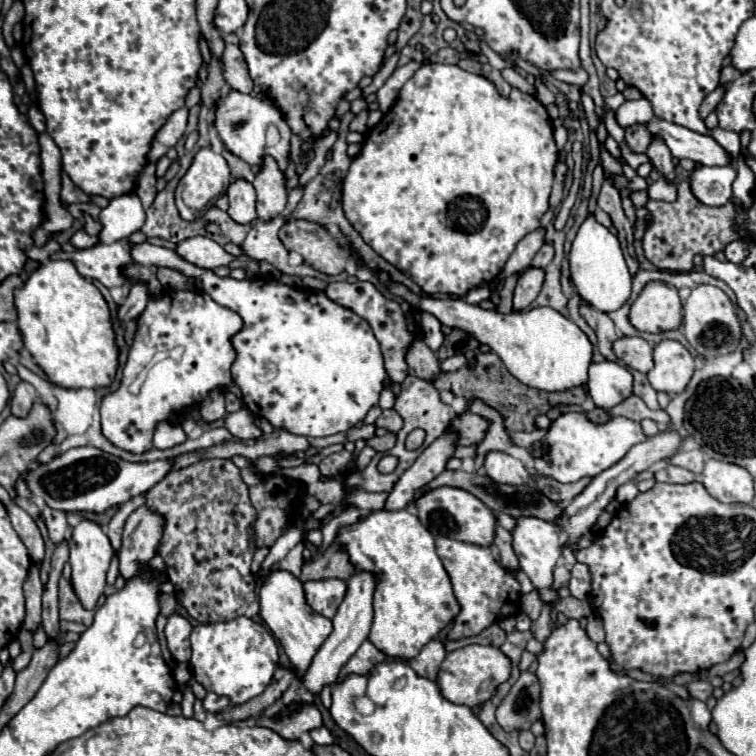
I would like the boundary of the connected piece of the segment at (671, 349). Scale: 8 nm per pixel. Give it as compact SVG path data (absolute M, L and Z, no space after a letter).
M661 340L653 350L655 366L647 378L655 390L677 394L683 392L695 372L695 362L689 350L675 340Z

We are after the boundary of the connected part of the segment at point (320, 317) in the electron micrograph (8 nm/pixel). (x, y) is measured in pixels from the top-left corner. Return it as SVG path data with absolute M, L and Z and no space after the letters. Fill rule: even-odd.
M149 242L133 244L131 258L145 266L155 264L175 268L185 276L201 280L203 292L207 292L217 304L231 308L243 318L243 330L233 338L237 358L231 366L231 374L235 384L243 392L243 402L247 410L255 416L267 418L275 428L283 428L301 436L331 436L337 432L351 430L359 420L365 418L369 408L379 402L383 380L387 376L379 342L363 318L331 302L325 292L315 294L303 288L291 288L271 278L219 278L211 270L203 270L185 262L181 256L177 256L177 252L151 246Z

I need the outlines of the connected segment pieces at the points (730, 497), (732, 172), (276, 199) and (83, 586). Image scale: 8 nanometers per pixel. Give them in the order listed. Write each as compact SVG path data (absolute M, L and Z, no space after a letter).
M709 460L699 480L719 502L751 504L753 500L753 476L737 464Z
M695 166L689 176L693 196L707 206L725 206L731 200L731 182L737 178L735 166L709 168Z
M271 158L261 166L253 186L257 192L257 220L269 222L277 218L287 204L287 190L283 186L283 172L271 162Z
M83 518L73 528L73 534L71 534L71 540L69 540L69 552L71 552L69 562L73 566L73 576L71 576L73 588L75 588L81 604L87 610L91 610L91 608L95 608L99 596L105 592L105 574L107 574L109 562L113 558L113 548L111 548L109 536L103 532L103 528L97 522Z

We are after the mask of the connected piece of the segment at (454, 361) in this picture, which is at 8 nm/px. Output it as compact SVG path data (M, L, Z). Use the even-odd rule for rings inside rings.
M455 354L455 356L451 356L451 358L447 358L443 364L441 364L441 370L443 372L455 372L455 370L459 370L461 366L465 366L465 356L463 354Z

